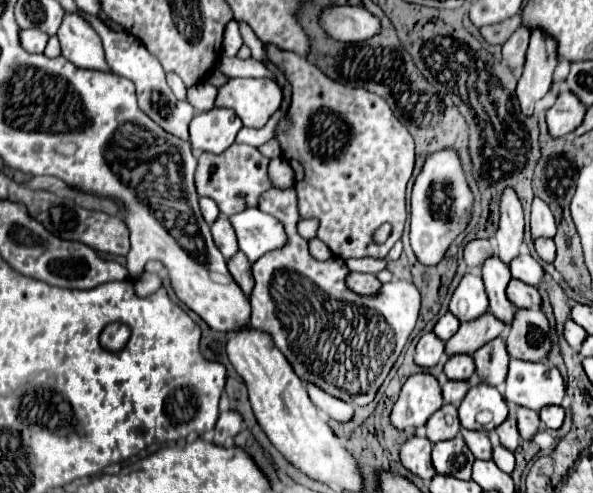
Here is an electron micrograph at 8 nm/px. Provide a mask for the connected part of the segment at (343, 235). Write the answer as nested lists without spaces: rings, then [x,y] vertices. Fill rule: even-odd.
[[[264,44],[264,50],[268,62],[272,62],[292,86],[290,108],[278,122],[274,138],[280,144],[284,160],[294,170],[300,218],[320,220],[316,238],[320,238],[338,258],[386,258],[390,248],[400,240],[406,222],[404,192],[414,170],[414,140],[410,132],[380,96],[368,90],[338,84],[326,78],[316,66],[310,66],[306,58],[280,50],[274,44]],[[384,222],[392,224],[392,234],[382,246],[376,246],[372,242],[372,232]]]

